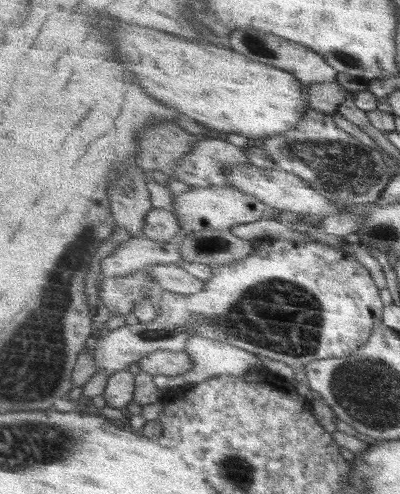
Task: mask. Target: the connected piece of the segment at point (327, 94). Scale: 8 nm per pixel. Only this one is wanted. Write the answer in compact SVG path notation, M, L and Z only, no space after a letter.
M338 82L316 83L310 88L313 110L333 115L351 97L351 93Z

